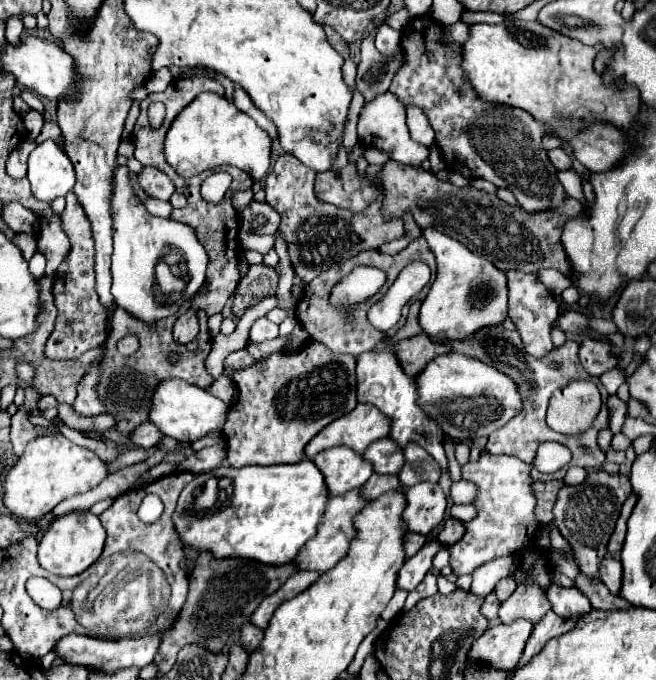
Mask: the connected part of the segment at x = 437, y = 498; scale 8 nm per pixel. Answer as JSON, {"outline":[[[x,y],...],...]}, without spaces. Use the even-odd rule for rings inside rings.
{"outline":[[[418,483],[406,489],[404,525],[412,533],[430,535],[444,519],[446,495],[436,483]]]}

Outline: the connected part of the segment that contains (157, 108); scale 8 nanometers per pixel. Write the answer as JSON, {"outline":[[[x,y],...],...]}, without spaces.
{"outline":[[[152,103],[150,109],[148,109],[148,117],[150,117],[152,127],[160,127],[160,123],[164,119],[164,107],[162,107],[162,103]]]}

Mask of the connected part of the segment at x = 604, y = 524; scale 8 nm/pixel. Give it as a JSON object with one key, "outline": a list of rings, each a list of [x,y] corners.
{"outline":[[[604,471],[588,473],[588,479],[582,485],[564,485],[558,493],[558,501],[554,505],[554,525],[570,543],[576,559],[580,561],[580,571],[588,579],[600,581],[600,563],[606,557],[606,543],[614,531],[620,507],[630,493],[632,485],[626,475],[608,475]]]}

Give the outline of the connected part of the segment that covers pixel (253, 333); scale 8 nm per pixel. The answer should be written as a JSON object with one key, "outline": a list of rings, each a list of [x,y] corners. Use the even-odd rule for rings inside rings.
{"outline":[[[266,317],[254,321],[250,329],[250,341],[260,343],[260,341],[266,341],[266,339],[276,339],[276,337],[278,337],[278,325],[276,323],[272,323]]]}

